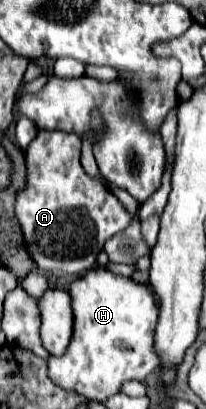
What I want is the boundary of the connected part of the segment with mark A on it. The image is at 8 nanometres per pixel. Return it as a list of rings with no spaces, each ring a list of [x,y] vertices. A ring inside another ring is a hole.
[[[38,131],[24,153],[28,187],[16,197],[16,217],[36,267],[50,273],[86,273],[96,265],[96,255],[104,249],[104,243],[124,231],[134,219],[110,189],[84,173],[80,165],[80,145],[76,135]]]

